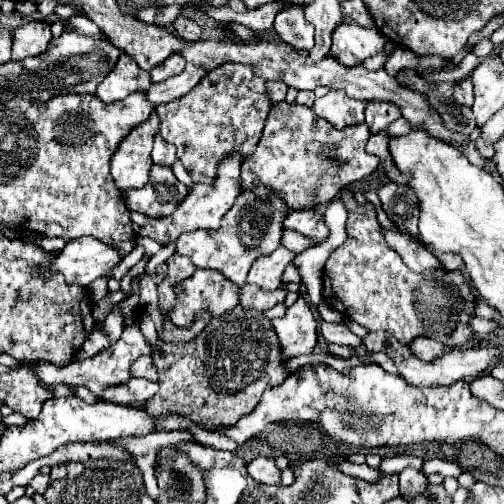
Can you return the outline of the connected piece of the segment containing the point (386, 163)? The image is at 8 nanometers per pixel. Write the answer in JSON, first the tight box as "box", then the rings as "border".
{"box":[368,131,396,177],"border":[[[382,131],[382,133],[372,135],[370,141],[368,141],[368,153],[376,155],[376,157],[382,161],[384,171],[386,171],[390,177],[394,177],[394,175],[396,175],[396,165],[394,165],[394,161],[392,161],[390,151],[388,151],[390,139],[392,139],[392,135],[390,135],[388,131]]]}

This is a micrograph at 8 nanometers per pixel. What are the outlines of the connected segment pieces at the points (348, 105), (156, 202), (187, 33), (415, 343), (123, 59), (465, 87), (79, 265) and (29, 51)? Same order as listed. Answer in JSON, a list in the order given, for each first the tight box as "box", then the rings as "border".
[{"box":[312,89,366,129],"border":[[[332,89],[330,93],[314,101],[312,111],[316,113],[316,117],[328,121],[332,127],[342,129],[346,125],[364,121],[364,107],[366,107],[364,101],[352,99],[344,95],[344,91]]]},{"box":[120,165,188,217],"border":[[[152,165],[150,179],[142,189],[122,189],[120,195],[130,211],[138,211],[146,217],[160,217],[172,213],[188,193],[170,167]]]},{"box":[172,15,202,43],"border":[[[178,15],[178,19],[172,23],[172,27],[174,27],[174,31],[178,33],[180,39],[190,41],[190,43],[198,41],[200,35],[202,35],[202,27],[194,19],[188,19],[184,15]]]},{"box":[408,337,444,361],"border":[[[416,337],[408,343],[408,349],[414,357],[422,359],[422,361],[430,361],[430,359],[438,359],[444,353],[444,345],[434,343],[428,337]]]},{"box":[96,53,150,103],"border":[[[122,53],[112,73],[98,85],[96,95],[104,103],[114,103],[124,99],[132,91],[148,91],[150,85],[150,73],[136,67],[136,63],[132,63],[132,59],[128,59],[128,55]]]},{"box":[454,77,474,107],"border":[[[466,77],[466,79],[458,81],[458,83],[454,83],[454,99],[456,99],[458,103],[470,107],[470,105],[474,103],[474,95],[468,97],[468,91],[472,93],[472,81],[470,81],[470,77]]]},{"box":[48,239,122,287],"border":[[[74,239],[68,241],[66,249],[52,257],[48,271],[62,273],[68,283],[88,287],[94,279],[104,277],[122,261],[116,247],[108,247],[98,239]]]},{"box":[12,21,52,61],"border":[[[30,21],[20,25],[14,31],[14,45],[12,45],[12,59],[20,61],[28,55],[40,55],[46,51],[52,39],[50,25],[44,21]]]}]

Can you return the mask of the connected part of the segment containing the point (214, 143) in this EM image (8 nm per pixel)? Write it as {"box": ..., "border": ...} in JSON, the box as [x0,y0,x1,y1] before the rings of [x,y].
{"box":[156,63,272,183],"border":[[[230,63],[228,67],[218,67],[218,71],[208,73],[180,99],[156,107],[160,135],[176,147],[176,155],[194,183],[212,183],[218,161],[232,151],[240,151],[244,157],[252,155],[272,107],[264,83],[264,79],[254,75],[252,67]]]}

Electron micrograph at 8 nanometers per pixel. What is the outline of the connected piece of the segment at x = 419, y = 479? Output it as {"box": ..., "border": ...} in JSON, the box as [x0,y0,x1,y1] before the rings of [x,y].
{"box":[400,469,428,499],"border":[[[402,469],[400,471],[400,495],[406,497],[406,499],[412,499],[412,495],[424,495],[424,489],[428,485],[426,477],[422,471],[418,469]]]}

